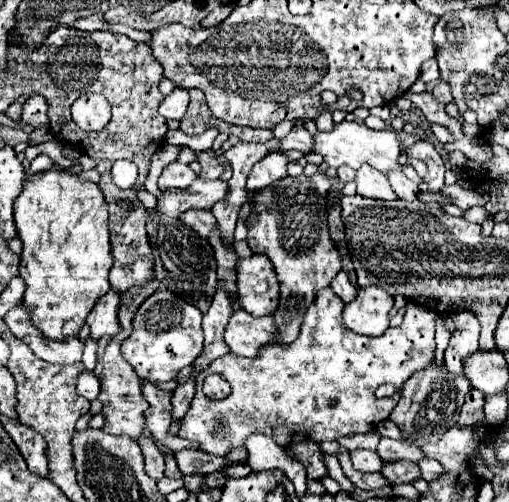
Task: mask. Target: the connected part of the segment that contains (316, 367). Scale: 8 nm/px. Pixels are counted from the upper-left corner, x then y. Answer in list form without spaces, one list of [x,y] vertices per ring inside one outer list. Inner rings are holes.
[[[322,288],[316,292],[316,300],[308,306],[304,314],[304,322],[300,326],[298,338],[290,346],[266,346],[256,358],[240,358],[226,354],[210,364],[198,378],[196,378],[196,396],[190,404],[190,410],[182,418],[180,436],[202,444],[202,448],[210,454],[228,454],[234,446],[242,446],[244,438],[258,432],[272,436],[280,446],[292,446],[294,442],[304,440],[336,440],[340,436],[350,434],[368,434],[378,428],[382,420],[390,416],[394,406],[400,400],[400,394],[392,394],[386,398],[378,398],[376,390],[382,384],[394,384],[398,390],[402,384],[418,370],[426,368],[434,358],[434,320],[438,312],[428,306],[420,306],[410,302],[406,306],[404,322],[398,328],[388,328],[378,338],[356,336],[350,332],[342,322],[342,308],[344,302],[332,292],[332,288]],[[212,372],[226,372],[226,380],[232,386],[232,392],[224,400],[210,400],[202,392],[204,378]],[[336,400],[334,406],[330,402]]]

